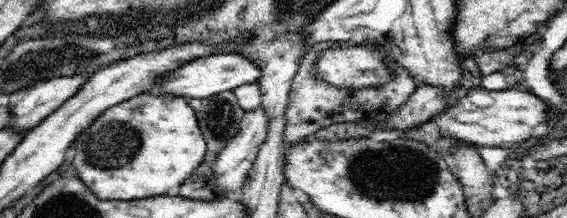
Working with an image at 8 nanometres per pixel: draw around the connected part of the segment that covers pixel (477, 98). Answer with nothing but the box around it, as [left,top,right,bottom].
[433,88,547,146]

